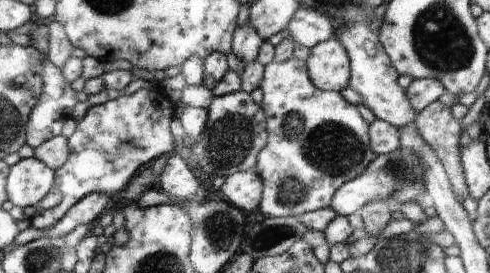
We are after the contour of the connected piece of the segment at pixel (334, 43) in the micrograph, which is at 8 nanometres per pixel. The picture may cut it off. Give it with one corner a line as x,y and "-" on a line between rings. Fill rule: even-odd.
334,37
310,49
307,66
317,89
340,92
351,84
352,60

